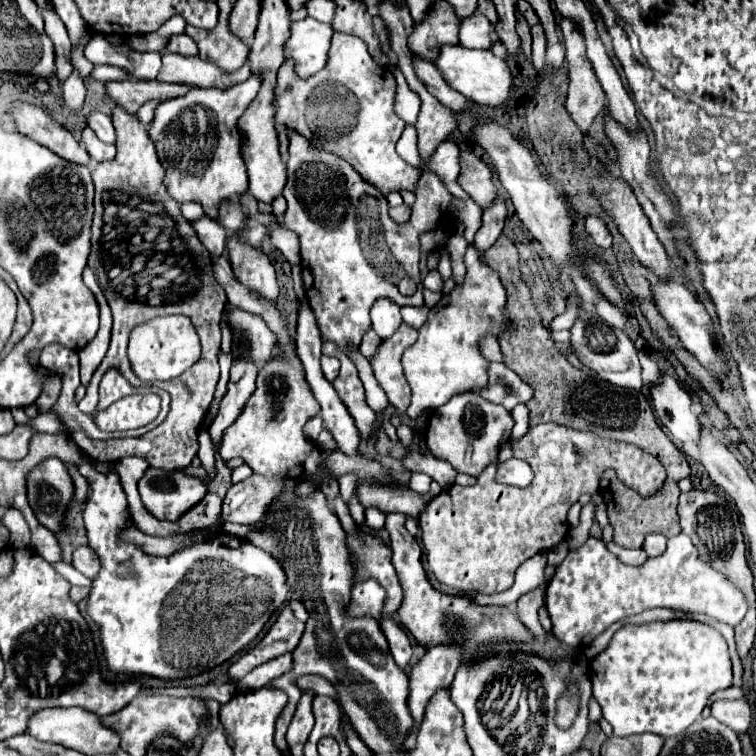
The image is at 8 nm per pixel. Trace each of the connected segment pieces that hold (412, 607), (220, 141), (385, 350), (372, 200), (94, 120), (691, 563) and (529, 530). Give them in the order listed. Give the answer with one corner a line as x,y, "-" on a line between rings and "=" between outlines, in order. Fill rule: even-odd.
387,514
385,528
391,534
391,550
395,558
395,570
403,588
403,606
399,608
401,624
413,634
419,646
431,648
431,644
463,644
463,662
475,658
481,646
497,644
529,644
531,632
519,622
515,612
505,606
481,606
469,596
449,596
435,590
425,574
421,562
419,542
405,530
405,514
=
253,74
243,84
227,90
193,88
187,96
165,100
155,108
155,118
149,126
149,136
157,148
157,156
165,168
163,184
179,204
197,202
203,206
205,216
219,220
221,204
237,200
245,194
247,172
241,158
241,136
237,120
257,96
261,76
=
401,324
395,336
381,342
379,352
373,360
375,378
381,382
381,388
385,390
389,402
397,408
399,414
407,410
411,400
411,388
401,370
401,354
415,340
417,340
417,330
407,324
=
291,132
289,136
289,160
287,160
287,184
283,196
287,200
287,212
283,216
283,224
299,234
301,240
301,268
303,280
309,280
311,286
305,286
309,306
315,314
317,328
323,340
335,342
347,356
349,348
359,348
363,334
371,328
369,310
379,298
389,298
395,304
423,306
423,286
419,276
419,234
435,228
437,220
445,214
451,194
445,184
427,170
423,171
417,183
416,200
413,204
411,218
403,224
397,224
389,218
387,198
373,186
367,184
341,156
315,148
305,136
299,132
-
405,274
417,282
417,292
413,296
403,296
397,288
397,276
=
89,112
87,114
87,126
103,140
109,144
115,144
115,130
111,124
111,116
103,114
103,112
=
679,534
669,538
663,554
647,558
641,566
627,566
619,562
619,558
613,556
603,542
589,538
581,548
571,550
557,566
545,590
545,608
553,622
555,636
571,648
583,648
613,622
651,608
699,612
735,628
747,612
747,602
721,572
699,560
691,538
=
537,424
529,432
505,444
497,462
487,466
473,486
453,484
435,496
419,514
427,560
437,580
465,592
497,594
513,586
515,570
541,550
551,550
567,532
567,510
583,492
597,492
601,474
613,468
629,488
641,496
655,494
663,480
665,468
655,456
633,444
599,438
591,432
577,432
559,424
-
519,458
533,470
533,482
525,488
495,482
501,462

